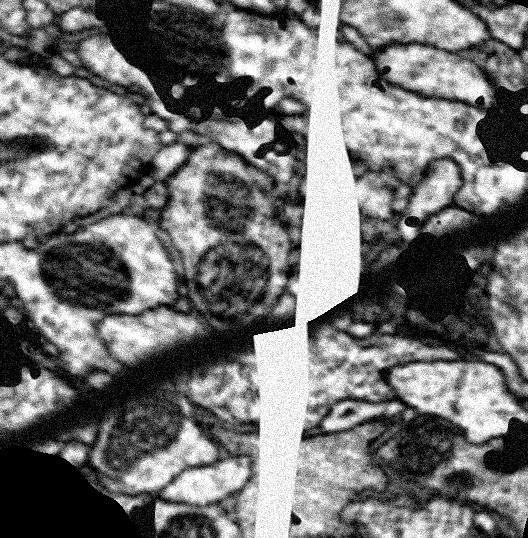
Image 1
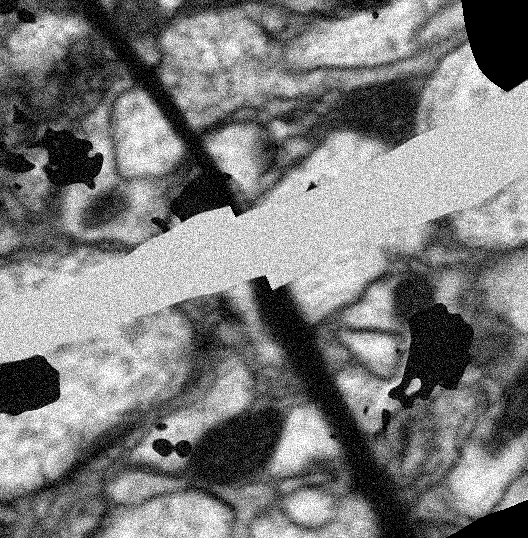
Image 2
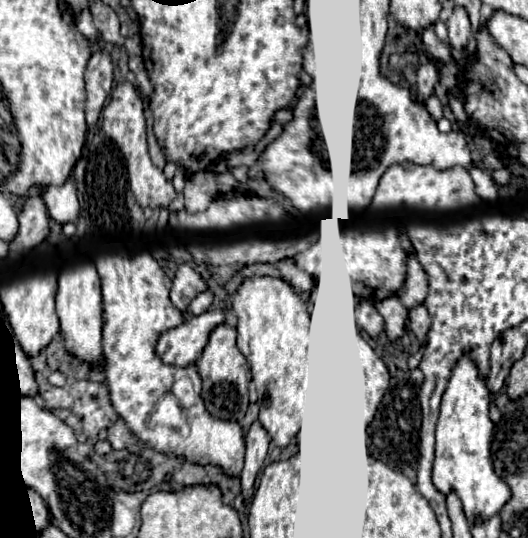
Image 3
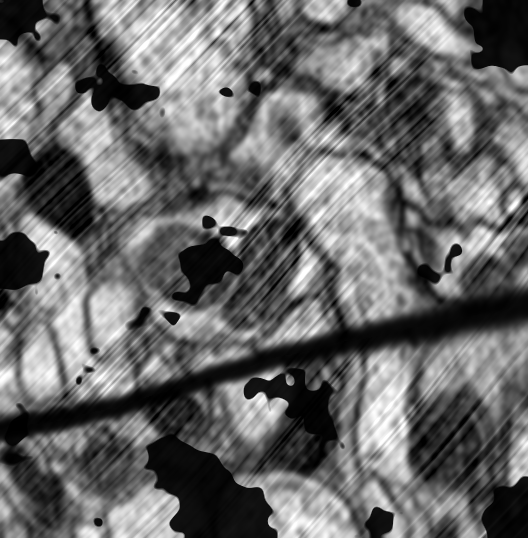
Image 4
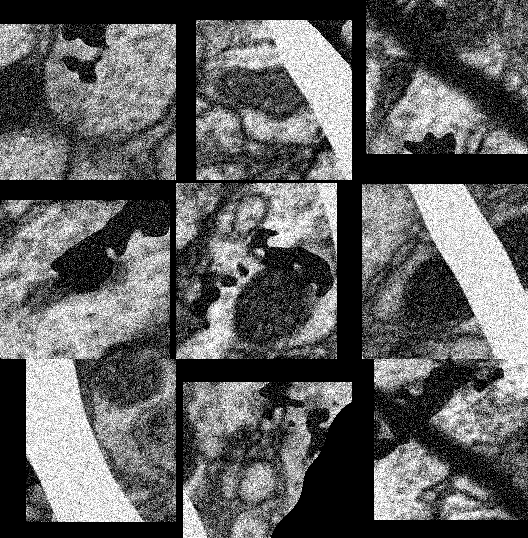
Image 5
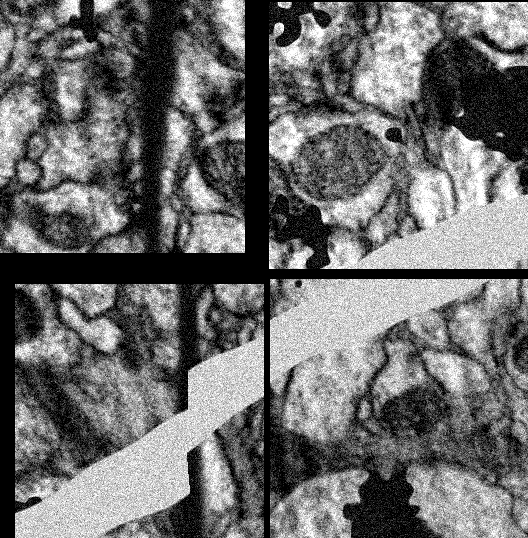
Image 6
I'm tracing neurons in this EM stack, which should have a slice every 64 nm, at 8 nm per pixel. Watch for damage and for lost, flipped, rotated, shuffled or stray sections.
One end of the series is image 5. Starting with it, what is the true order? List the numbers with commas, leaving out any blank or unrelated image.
5, 1, 3, 2, 4, 6

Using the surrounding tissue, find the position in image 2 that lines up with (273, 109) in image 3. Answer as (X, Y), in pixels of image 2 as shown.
(101, 254)

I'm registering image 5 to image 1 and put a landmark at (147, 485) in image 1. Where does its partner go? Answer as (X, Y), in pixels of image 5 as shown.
(244, 49)

